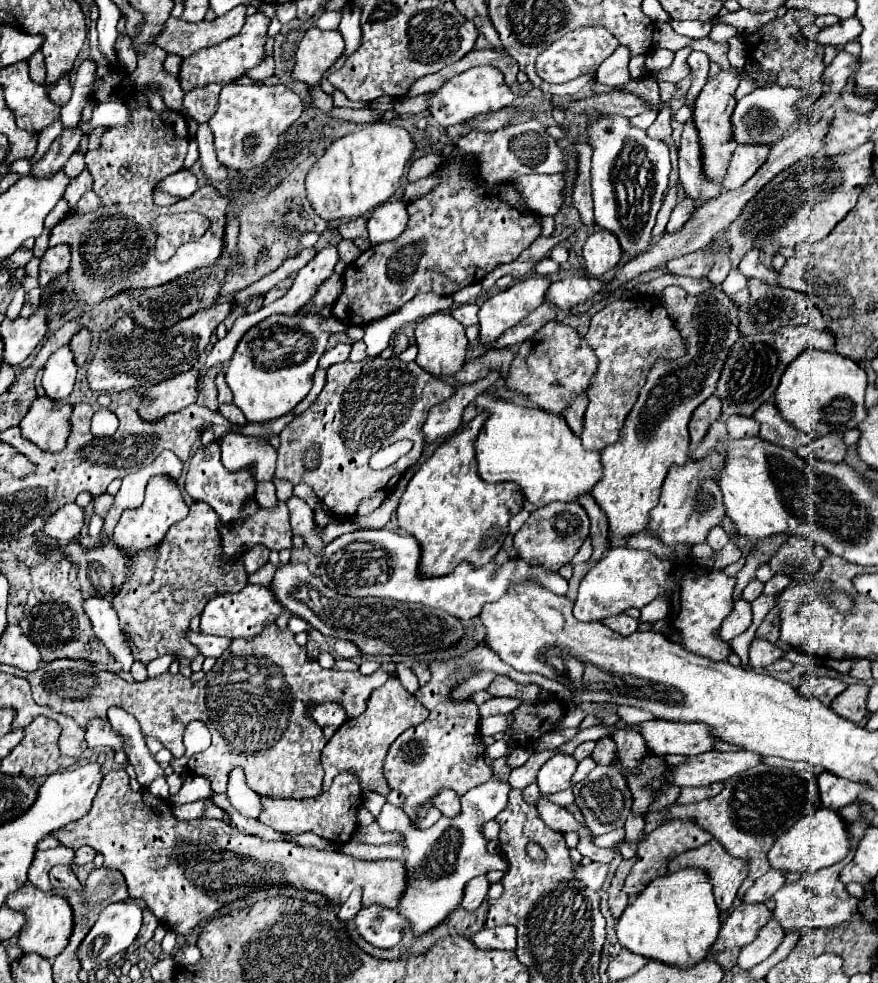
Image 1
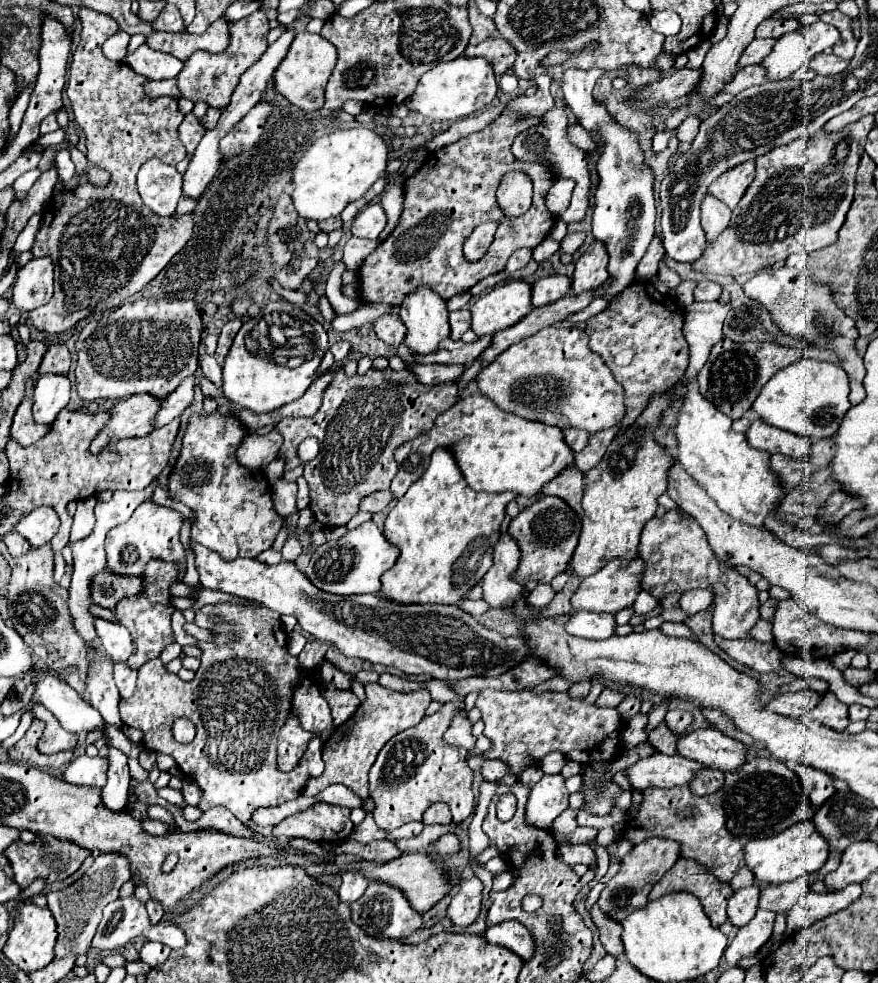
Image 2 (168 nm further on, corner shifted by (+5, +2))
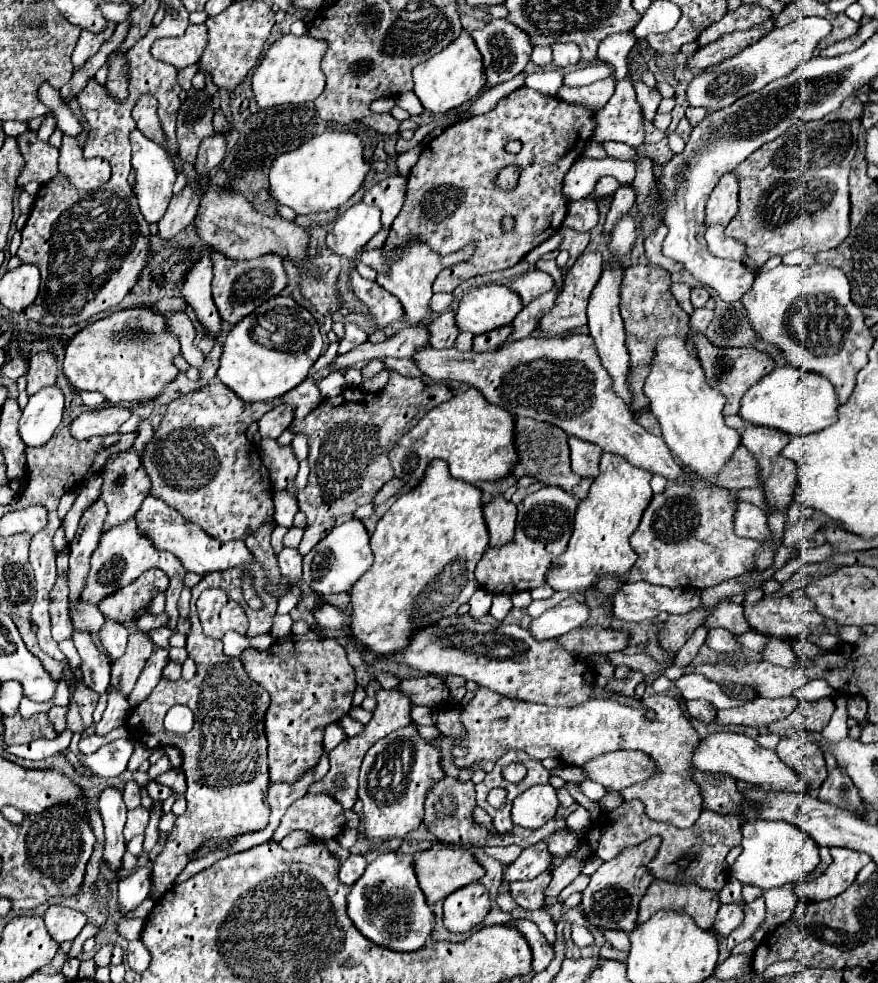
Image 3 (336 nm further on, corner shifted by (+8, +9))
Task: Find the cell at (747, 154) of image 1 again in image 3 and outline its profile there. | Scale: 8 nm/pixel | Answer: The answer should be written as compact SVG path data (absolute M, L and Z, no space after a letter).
M734 172L724 174L712 190L706 204L706 224L728 224L738 210L738 178Z

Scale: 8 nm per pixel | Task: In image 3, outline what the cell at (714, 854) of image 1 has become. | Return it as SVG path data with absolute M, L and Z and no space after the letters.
M656 878L640 902L638 922L648 920L656 910L682 910L692 916L700 928L710 930L718 908L720 900L716 890L700 890L696 884L660 882Z

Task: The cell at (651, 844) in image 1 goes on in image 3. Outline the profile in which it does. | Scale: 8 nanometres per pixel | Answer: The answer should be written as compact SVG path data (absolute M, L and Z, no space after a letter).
M652 836L636 846L624 848L616 858L604 862L592 874L590 884L582 894L582 908L592 926L624 930L624 932L630 932L636 926L638 904L640 904L642 896L646 894L646 888L654 880L652 874L648 874L646 866L648 866L648 862L652 862L652 856L656 856L658 848L660 848L660 838Z

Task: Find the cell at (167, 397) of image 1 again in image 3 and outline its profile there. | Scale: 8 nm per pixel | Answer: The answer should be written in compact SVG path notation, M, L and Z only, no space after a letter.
M108 406L100 410L82 412L70 426L70 432L76 440L92 438L92 436L108 436L118 432L118 428L130 418L128 406Z

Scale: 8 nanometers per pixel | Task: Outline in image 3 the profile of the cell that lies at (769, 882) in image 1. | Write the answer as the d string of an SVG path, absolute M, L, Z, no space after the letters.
M738 902L722 904L712 930L716 934L726 934L728 936L734 928L740 926L742 920L744 920L744 904L738 904Z

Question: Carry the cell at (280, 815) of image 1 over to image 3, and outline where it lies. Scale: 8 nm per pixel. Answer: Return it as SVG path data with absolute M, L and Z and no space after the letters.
M306 794L292 802L274 832L274 840L280 842L292 830L312 832L316 838L336 838L344 830L344 808L328 794Z

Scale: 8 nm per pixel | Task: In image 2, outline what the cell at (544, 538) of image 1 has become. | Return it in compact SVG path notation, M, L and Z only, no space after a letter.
M539 497L533 505L523 509L509 525L509 533L517 539L521 549L521 559L517 571L513 573L513 581L519 581L521 585L529 581L551 583L553 577L565 573L577 545L579 529L579 515L561 497Z

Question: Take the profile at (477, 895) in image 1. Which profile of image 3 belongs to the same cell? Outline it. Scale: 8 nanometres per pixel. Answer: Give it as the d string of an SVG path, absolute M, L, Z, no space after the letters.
M472 882L444 898L444 926L452 932L468 932L484 920L488 910L488 890L480 882Z

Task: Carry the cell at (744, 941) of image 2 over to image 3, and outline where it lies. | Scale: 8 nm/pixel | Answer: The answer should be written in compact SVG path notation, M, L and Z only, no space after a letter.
M756 898L754 902L750 904L744 904L744 912L746 912L746 918L744 922L732 930L732 934L728 936L728 950L732 950L736 944L752 938L752 934L760 928L760 924L764 922L766 918L766 908L764 908L764 898Z

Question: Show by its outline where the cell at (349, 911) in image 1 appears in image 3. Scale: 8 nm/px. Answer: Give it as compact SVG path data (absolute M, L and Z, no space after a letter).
M348 856L348 860L340 868L340 882L346 886L352 886L366 868L366 860L362 856Z

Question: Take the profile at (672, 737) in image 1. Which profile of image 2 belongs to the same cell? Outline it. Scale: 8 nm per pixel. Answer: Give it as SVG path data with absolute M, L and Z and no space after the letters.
M715 727L697 729L687 733L687 737L679 737L677 749L683 757L723 773L737 773L747 761L745 745Z

